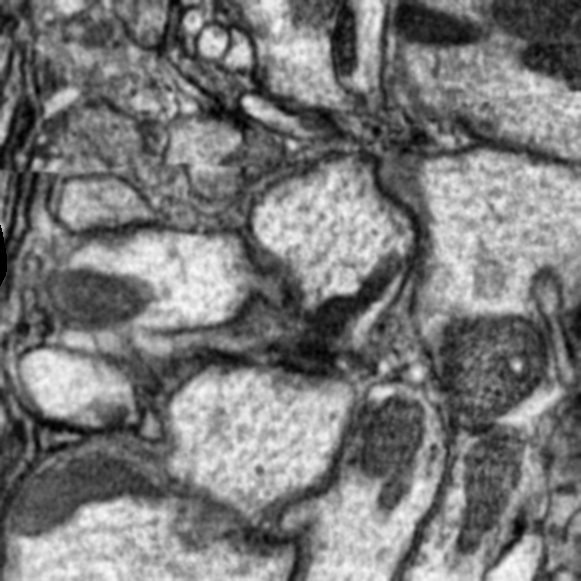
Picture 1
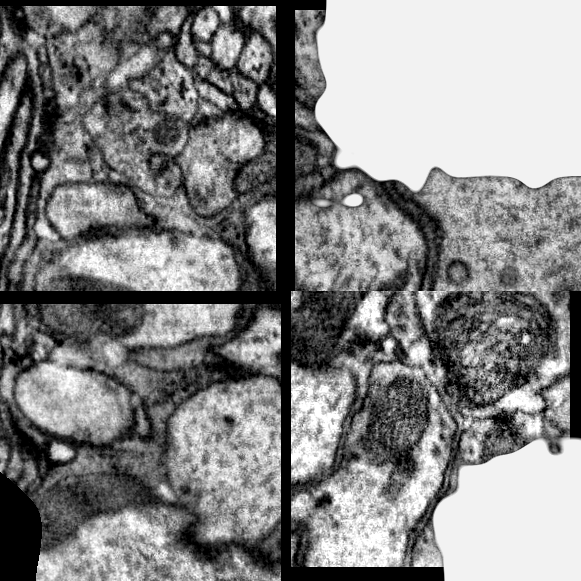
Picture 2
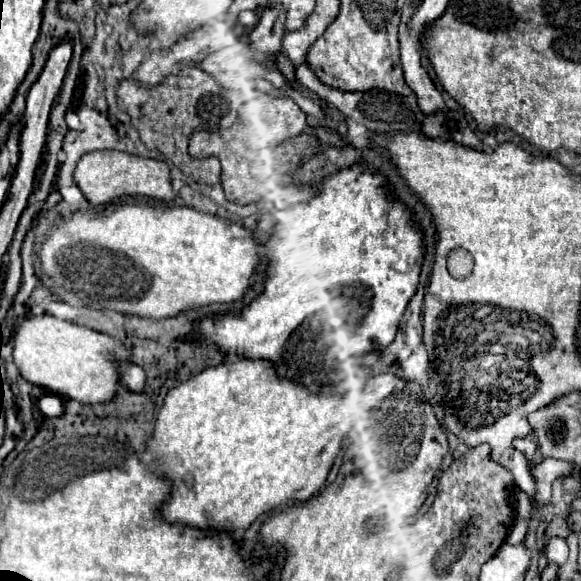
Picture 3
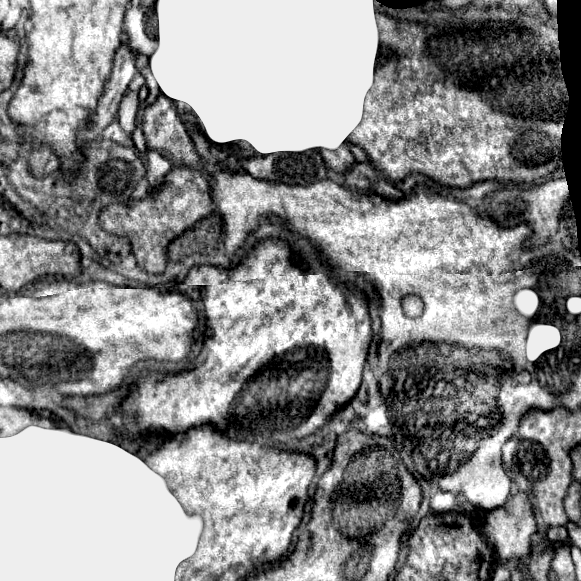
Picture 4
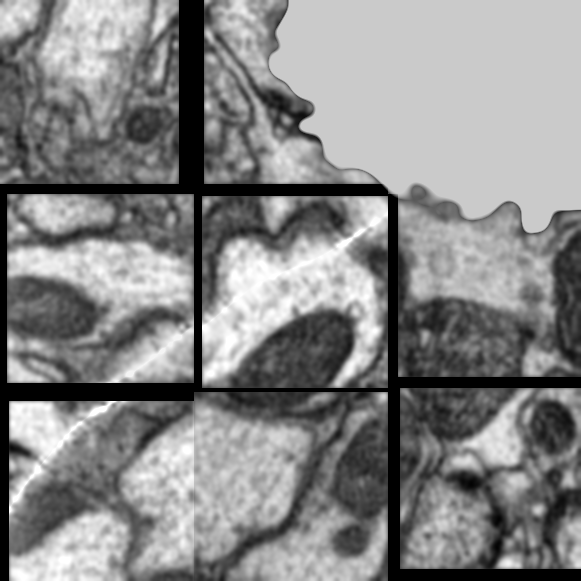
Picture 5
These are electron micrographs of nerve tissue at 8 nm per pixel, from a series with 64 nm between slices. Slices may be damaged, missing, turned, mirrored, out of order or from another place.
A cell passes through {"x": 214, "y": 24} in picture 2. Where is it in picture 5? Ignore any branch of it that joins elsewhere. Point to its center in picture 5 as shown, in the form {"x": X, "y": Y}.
{"x": 158, "y": 57}

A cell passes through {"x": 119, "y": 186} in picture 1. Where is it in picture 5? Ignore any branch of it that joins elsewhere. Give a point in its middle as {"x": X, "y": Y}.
{"x": 58, "y": 212}

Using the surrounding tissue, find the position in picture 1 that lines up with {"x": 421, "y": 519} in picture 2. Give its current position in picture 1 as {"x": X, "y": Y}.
{"x": 409, "y": 543}

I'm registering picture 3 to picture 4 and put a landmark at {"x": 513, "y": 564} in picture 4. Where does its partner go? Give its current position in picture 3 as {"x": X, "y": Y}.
{"x": 521, "y": 534}

